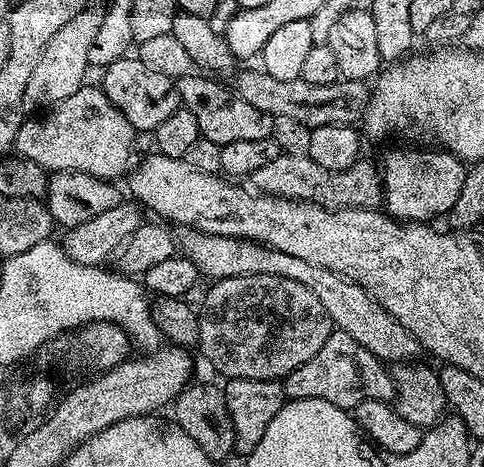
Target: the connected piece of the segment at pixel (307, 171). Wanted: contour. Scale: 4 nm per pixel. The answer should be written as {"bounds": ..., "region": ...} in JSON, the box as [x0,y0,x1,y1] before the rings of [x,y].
{"bounds":[249,152,383,209],"region":[[[280,152],[273,163],[261,167],[249,179],[260,194],[268,197],[290,197],[293,201],[310,201],[312,205],[321,205],[325,209],[379,209],[383,205],[383,183],[381,173],[367,162],[361,159],[353,167],[338,173],[337,171],[325,171],[313,163],[313,159],[307,157],[306,152],[287,153]]]}

